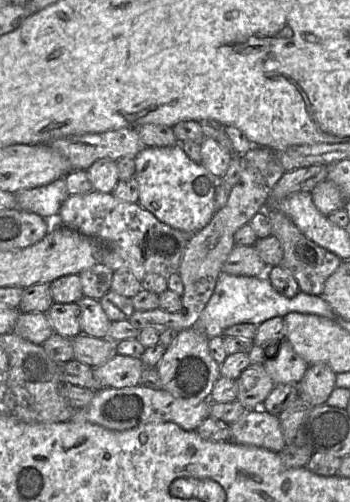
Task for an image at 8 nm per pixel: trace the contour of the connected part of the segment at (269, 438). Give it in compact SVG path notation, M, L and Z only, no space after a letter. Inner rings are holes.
M262 408L246 411L230 424L230 428L231 440L240 444L262 447L276 453L286 446L279 417Z

